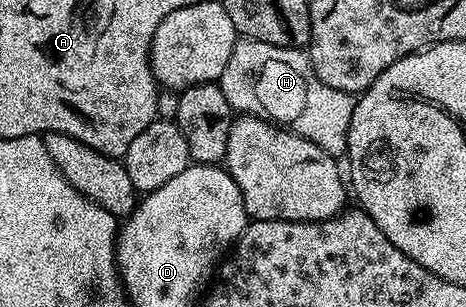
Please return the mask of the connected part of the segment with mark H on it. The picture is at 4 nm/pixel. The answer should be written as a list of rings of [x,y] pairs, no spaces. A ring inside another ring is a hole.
[[[240,38],[234,52],[230,52],[230,60],[226,60],[226,72],[222,72],[218,85],[233,111],[266,118],[318,144],[327,154],[347,155],[350,116],[354,116],[357,95],[322,84],[303,49],[278,48],[274,44]]]

